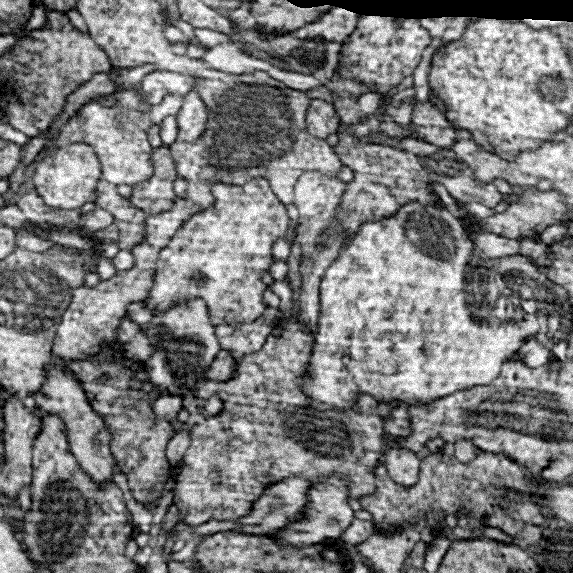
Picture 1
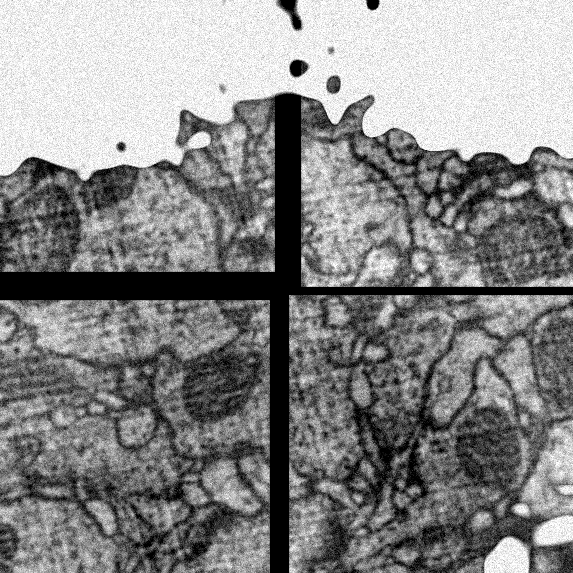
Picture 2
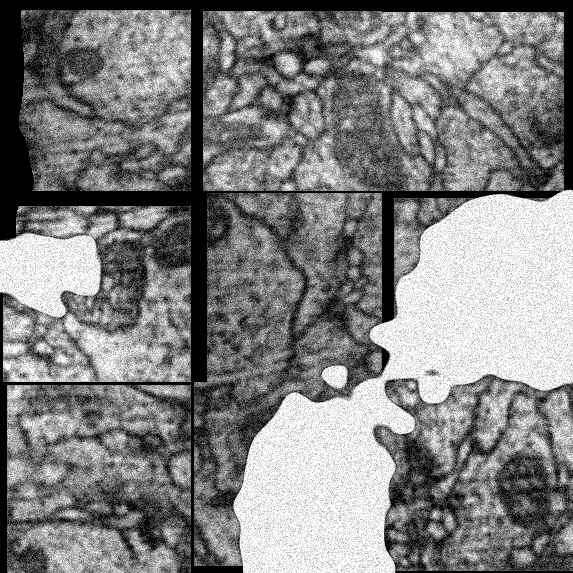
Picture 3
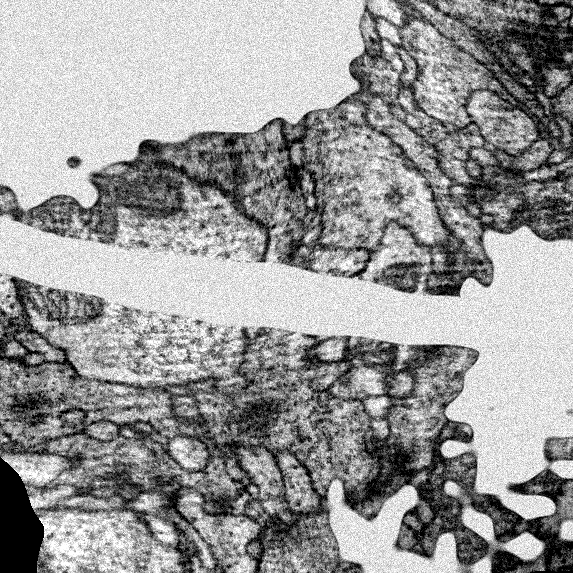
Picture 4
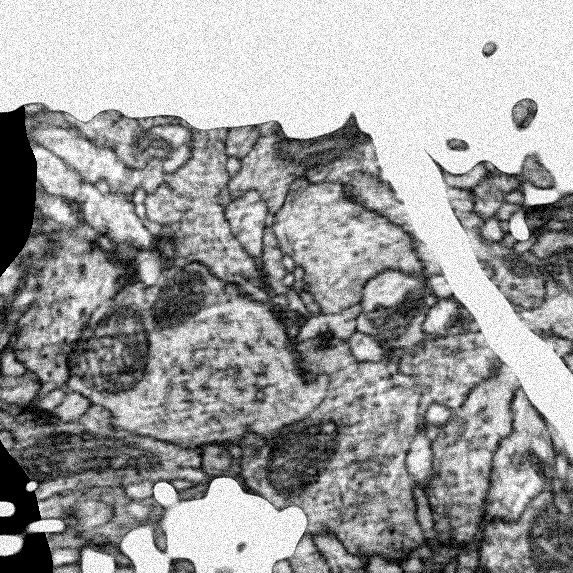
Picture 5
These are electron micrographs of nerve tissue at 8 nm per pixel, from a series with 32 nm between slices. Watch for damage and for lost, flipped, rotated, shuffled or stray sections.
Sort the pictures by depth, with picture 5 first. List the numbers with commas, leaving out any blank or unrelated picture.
5, 2, 1, 3, 4

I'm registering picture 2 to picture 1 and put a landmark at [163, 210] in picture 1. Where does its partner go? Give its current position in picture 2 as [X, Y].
[400, 157]

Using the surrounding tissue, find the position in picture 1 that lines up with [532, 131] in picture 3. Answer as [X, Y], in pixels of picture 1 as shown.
[44, 97]

